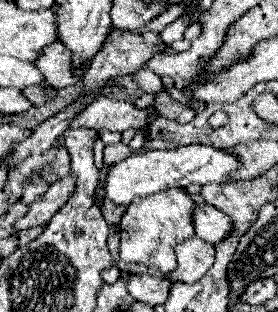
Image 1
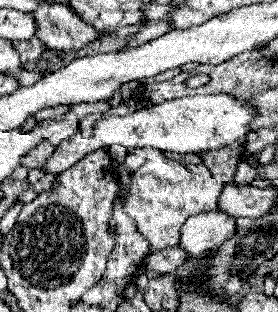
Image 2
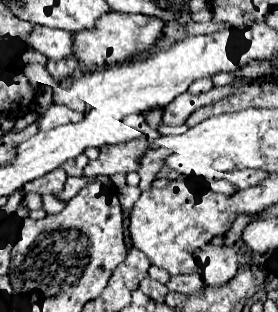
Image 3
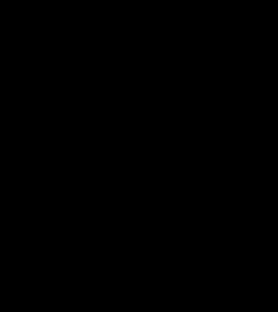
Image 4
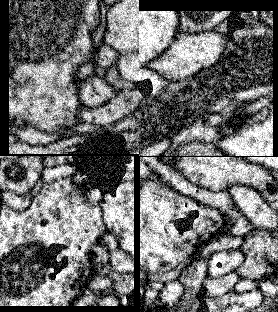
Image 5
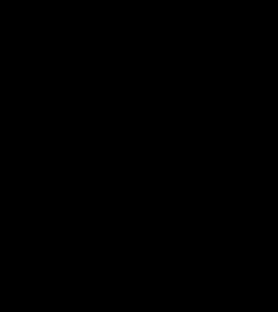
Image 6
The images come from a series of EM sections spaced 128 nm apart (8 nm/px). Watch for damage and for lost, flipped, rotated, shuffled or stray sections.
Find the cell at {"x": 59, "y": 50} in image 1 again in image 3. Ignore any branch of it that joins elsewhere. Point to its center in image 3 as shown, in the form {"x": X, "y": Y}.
{"x": 119, "y": 35}

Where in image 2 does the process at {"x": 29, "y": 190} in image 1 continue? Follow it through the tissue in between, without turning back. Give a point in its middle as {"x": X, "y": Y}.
{"x": 37, "y": 160}

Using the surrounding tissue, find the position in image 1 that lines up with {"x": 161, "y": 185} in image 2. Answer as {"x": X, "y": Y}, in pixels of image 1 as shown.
{"x": 145, "y": 223}

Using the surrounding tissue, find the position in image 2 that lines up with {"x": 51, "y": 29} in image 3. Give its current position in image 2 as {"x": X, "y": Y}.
{"x": 34, "y": 17}

